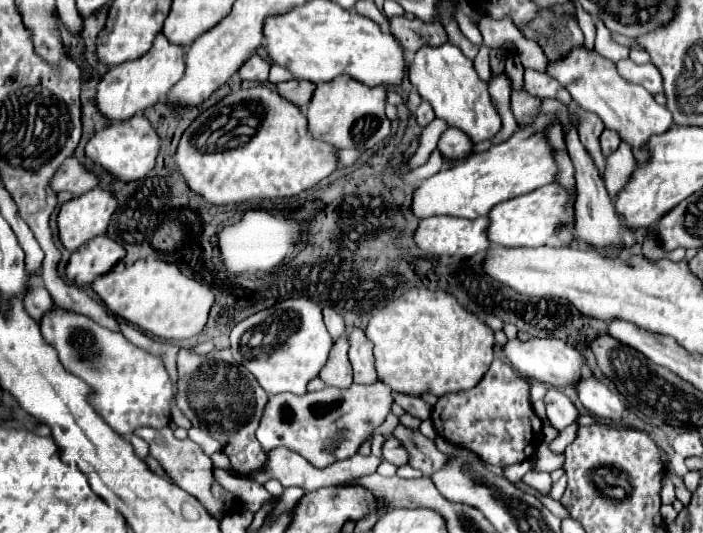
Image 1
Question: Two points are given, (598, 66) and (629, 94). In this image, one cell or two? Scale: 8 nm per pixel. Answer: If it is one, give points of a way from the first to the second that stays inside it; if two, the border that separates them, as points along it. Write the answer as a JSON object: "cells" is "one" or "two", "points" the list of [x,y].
{"cells":"one","points":[[612,78]]}

